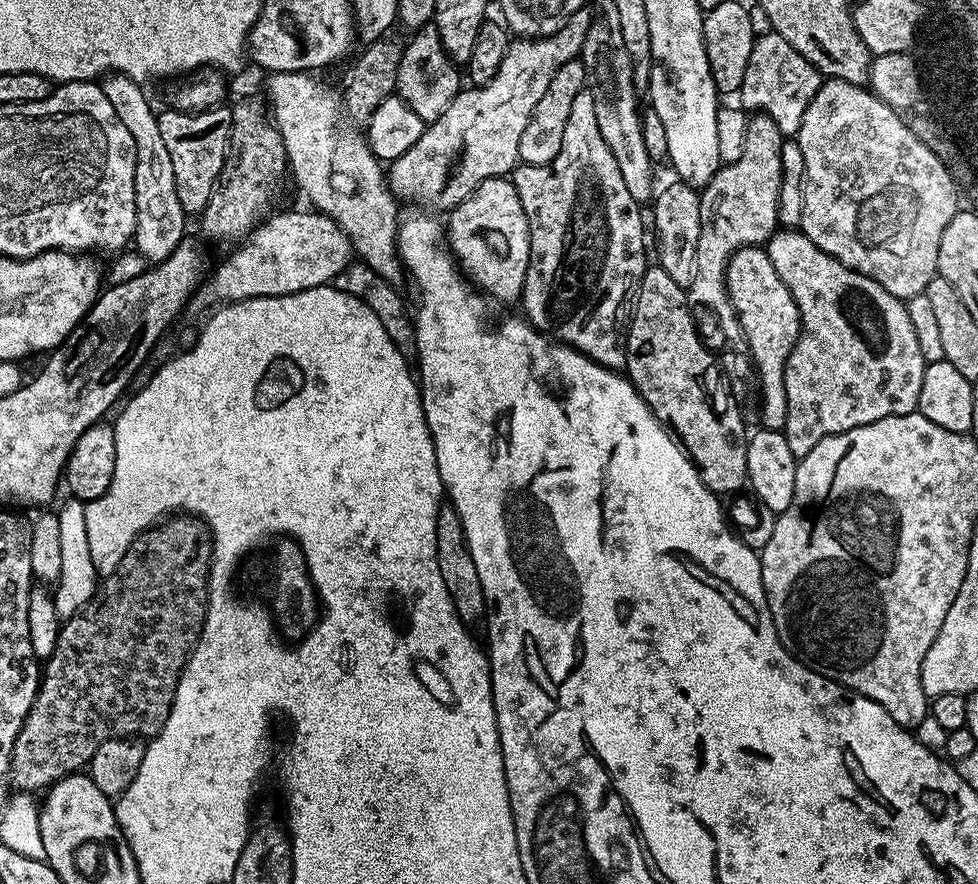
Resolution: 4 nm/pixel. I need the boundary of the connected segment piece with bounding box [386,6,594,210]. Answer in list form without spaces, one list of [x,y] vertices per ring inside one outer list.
[[[585,6],[570,14],[562,30],[554,34],[513,39],[506,58],[502,58],[502,66],[498,66],[498,74],[494,74],[490,82],[460,91],[454,102],[446,106],[442,118],[431,121],[410,150],[387,165],[388,189],[397,201],[417,200],[420,203],[417,205],[432,210],[451,210],[488,178],[507,177],[517,167],[518,142],[522,142],[534,106],[538,106],[542,94],[546,94],[550,78],[554,78],[566,62],[579,57],[593,15],[593,9]]]

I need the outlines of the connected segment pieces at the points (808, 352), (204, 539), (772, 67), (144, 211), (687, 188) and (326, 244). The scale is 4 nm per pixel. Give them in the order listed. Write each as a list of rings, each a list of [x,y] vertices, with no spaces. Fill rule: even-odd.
[[[788,226],[772,233],[766,245],[778,278],[786,282],[800,311],[800,337],[786,362],[786,422],[783,434],[797,457],[810,454],[822,438],[878,422],[887,416],[917,411],[926,361],[918,350],[918,338],[905,301],[899,300],[874,278],[847,268],[830,254],[818,250],[806,234]]]
[[[176,514],[171,518],[161,519],[149,526],[132,543],[130,550],[126,550],[126,554],[122,554],[122,562],[118,562],[118,570],[114,570],[114,574],[105,576],[99,581],[96,593],[88,599],[84,609],[75,612],[74,615],[67,617],[61,623],[58,642],[54,646],[50,658],[43,665],[40,688],[37,690],[34,702],[30,706],[30,714],[26,714],[26,722],[22,722],[22,730],[18,730],[18,738],[14,742],[12,774],[10,777],[10,784],[13,789],[36,794],[39,788],[41,790],[47,789],[60,781],[63,776],[79,773],[81,769],[90,764],[95,751],[102,743],[120,737],[154,738],[163,730],[176,697],[176,687],[180,681],[180,675],[186,666],[188,655],[198,642],[204,619],[208,613],[208,567],[211,564],[212,533],[208,531],[208,526],[203,520],[198,520],[196,517],[187,514]]]
[[[766,32],[757,35],[752,43],[750,62],[746,62],[746,78],[742,78],[738,93],[738,104],[749,113],[770,117],[785,138],[792,138],[801,128],[802,114],[806,114],[806,106],[810,106],[814,94],[818,94],[821,83],[820,71],[806,62],[806,58],[802,58],[802,54],[798,54],[798,50],[782,38],[782,34]]]
[[[108,74],[99,81],[100,88],[106,94],[106,102],[114,106],[114,114],[126,126],[130,138],[134,138],[134,210],[136,211],[135,251],[140,252],[155,266],[179,246],[185,239],[184,219],[186,213],[182,202],[178,202],[178,186],[174,182],[174,165],[170,163],[170,153],[162,139],[162,130],[158,130],[158,112],[152,109],[145,89],[135,80],[129,80],[123,74]]]
[[[675,183],[655,193],[650,204],[650,224],[656,227],[656,240],[660,243],[658,267],[666,270],[680,288],[687,290],[690,282],[694,282],[694,258],[698,258],[698,234],[702,234],[701,193],[690,184]]]
[[[315,210],[307,211],[280,212],[277,216],[272,214],[257,224],[252,230],[252,235],[239,246],[233,247],[236,249],[216,269],[213,267],[207,279],[192,293],[191,310],[207,313],[217,306],[234,304],[238,300],[253,300],[263,296],[289,296],[302,290],[331,285],[336,276],[346,271],[348,265],[353,263],[352,239],[329,216]]]

